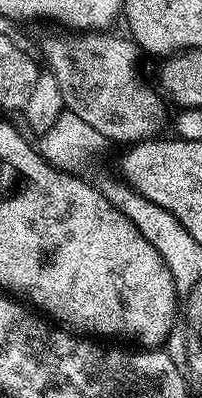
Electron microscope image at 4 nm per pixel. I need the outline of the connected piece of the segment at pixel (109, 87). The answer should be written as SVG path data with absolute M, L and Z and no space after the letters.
M78 31L64 36L68 37L46 38L40 49L48 60L46 69L58 81L65 110L90 123L108 143L135 143L163 134L164 124L170 121L169 106L144 82L140 74L142 50L131 36L115 37L112 31Z

